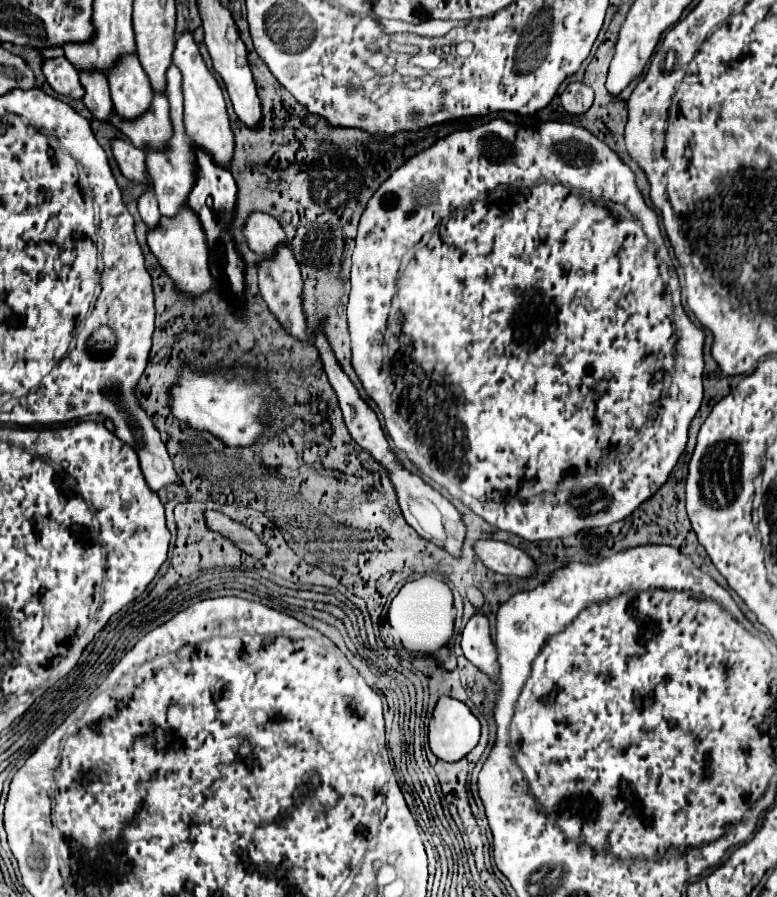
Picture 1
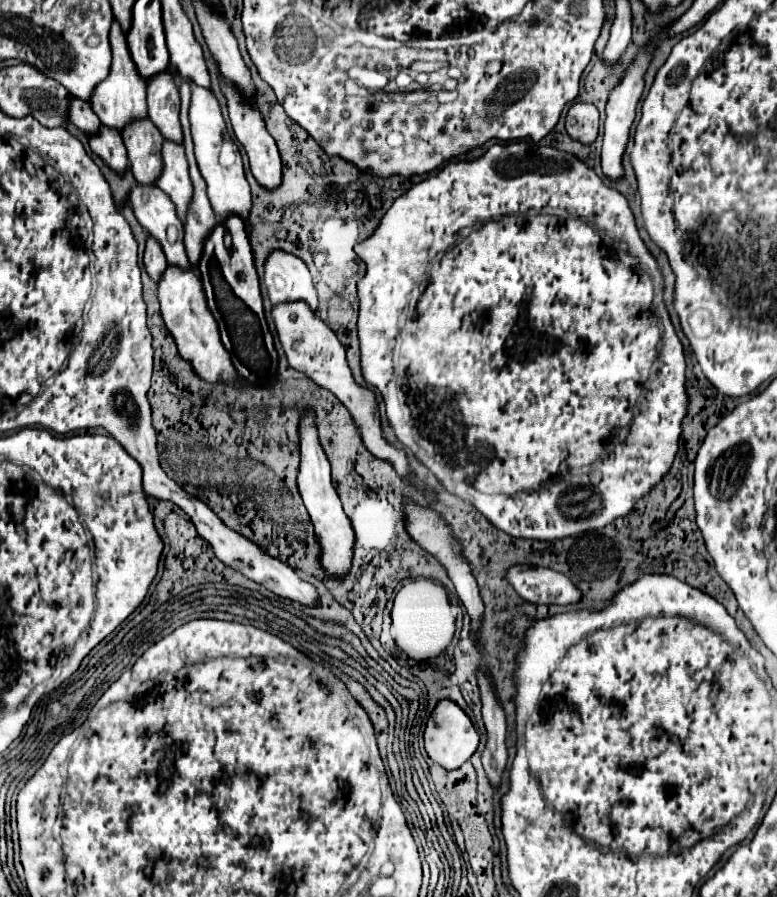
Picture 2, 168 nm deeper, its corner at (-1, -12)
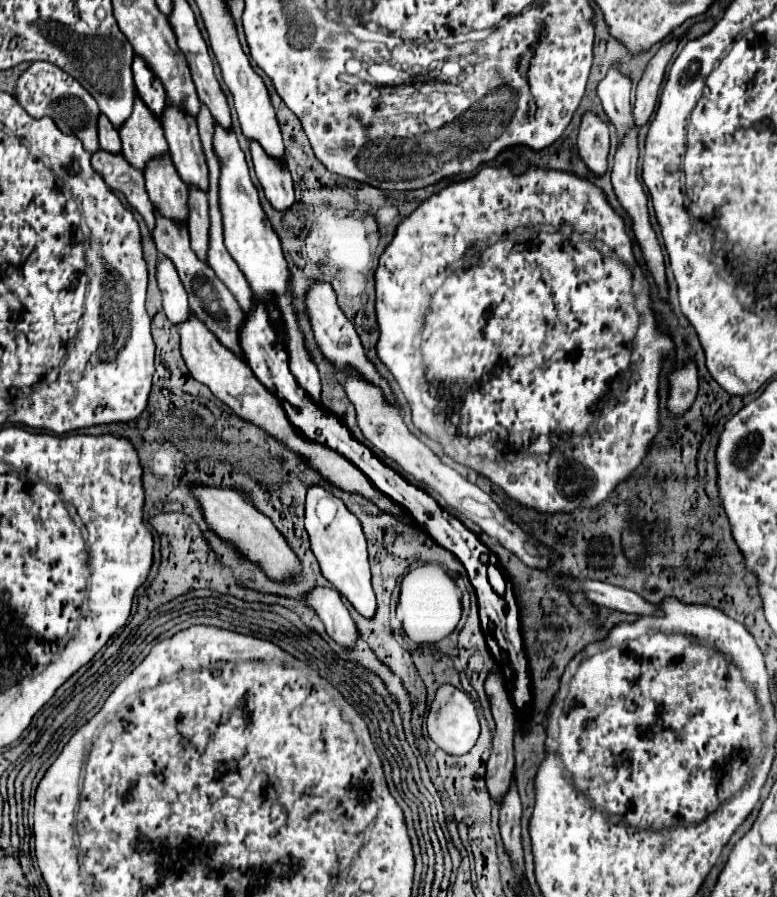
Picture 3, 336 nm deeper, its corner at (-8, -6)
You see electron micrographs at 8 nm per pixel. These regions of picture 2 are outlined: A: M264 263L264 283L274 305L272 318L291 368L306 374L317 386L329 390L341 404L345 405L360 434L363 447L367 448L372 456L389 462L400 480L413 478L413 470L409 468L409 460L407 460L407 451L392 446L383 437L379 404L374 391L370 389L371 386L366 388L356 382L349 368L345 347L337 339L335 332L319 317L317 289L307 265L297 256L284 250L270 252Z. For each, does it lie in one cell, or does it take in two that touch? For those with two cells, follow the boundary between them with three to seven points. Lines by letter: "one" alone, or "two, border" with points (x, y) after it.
A: two, border (274, 305), (300, 300), (317, 314)

